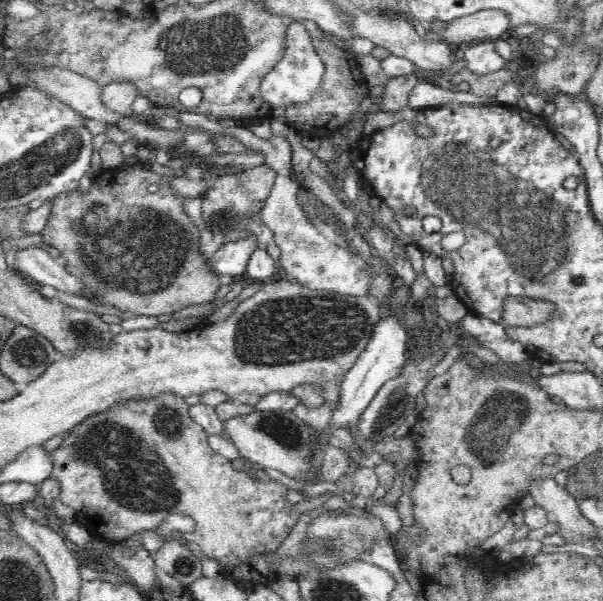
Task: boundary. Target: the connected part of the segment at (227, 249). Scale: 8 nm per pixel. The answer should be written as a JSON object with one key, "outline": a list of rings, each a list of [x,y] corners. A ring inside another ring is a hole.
{"outline":[[[249,233],[246,240],[225,243],[212,257],[207,257],[205,265],[215,275],[225,274],[238,279],[243,278],[249,257],[257,249],[257,237]]]}

